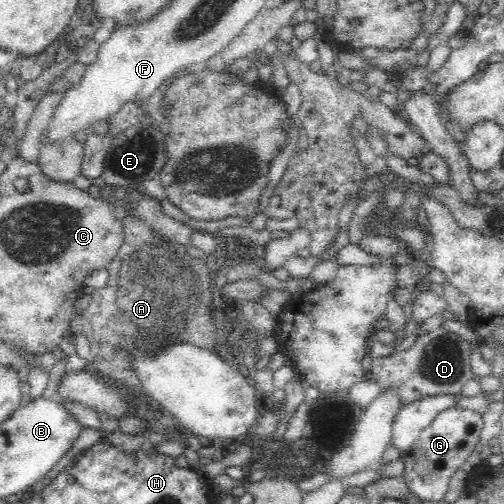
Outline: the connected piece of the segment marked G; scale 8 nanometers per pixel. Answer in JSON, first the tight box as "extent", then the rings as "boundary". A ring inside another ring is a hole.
{"extent":[401,408,482,502],"boundary":[[[448,408],[419,432],[414,444],[403,453],[405,470],[401,476],[416,497],[429,502],[444,499],[450,476],[475,449],[479,449],[482,420],[481,414],[475,411]]]}

